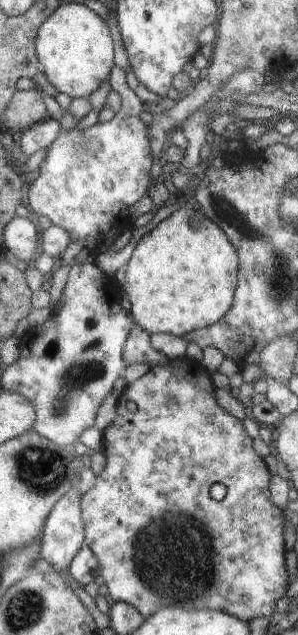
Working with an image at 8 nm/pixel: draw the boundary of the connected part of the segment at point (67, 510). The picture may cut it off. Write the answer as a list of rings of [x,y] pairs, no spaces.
[[[76,484],[65,497],[55,506],[54,512],[51,513],[47,520],[46,529],[44,530],[43,554],[57,570],[70,572],[71,565],[75,562],[77,554],[87,546],[87,524],[83,514],[83,499],[87,492],[83,492]]]

